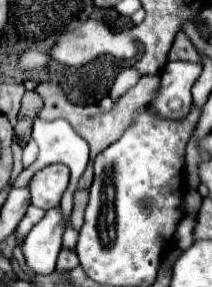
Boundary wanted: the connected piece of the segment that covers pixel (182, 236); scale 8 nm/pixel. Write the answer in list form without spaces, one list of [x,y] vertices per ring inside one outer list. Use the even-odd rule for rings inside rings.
[[[186,216],[180,221],[180,225],[178,225],[178,229],[176,229],[176,243],[178,243],[178,247],[184,251],[184,249],[188,249],[194,241],[194,228],[196,225],[196,217],[194,216]]]

